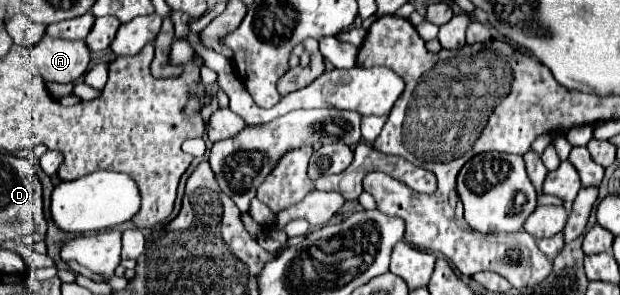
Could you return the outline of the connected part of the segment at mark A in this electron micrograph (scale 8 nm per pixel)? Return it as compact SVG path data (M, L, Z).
M47 29L43 40L39 40L39 44L29 50L31 60L37 64L43 80L57 84L69 84L79 80L85 74L91 60L89 48L83 40L51 38Z

